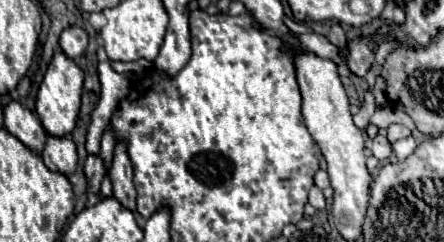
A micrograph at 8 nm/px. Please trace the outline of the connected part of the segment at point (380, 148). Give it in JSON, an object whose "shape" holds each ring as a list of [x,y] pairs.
{"shape":[[[380,134],[372,140],[370,150],[372,150],[372,154],[374,154],[378,160],[382,160],[382,162],[386,162],[386,160],[390,158],[390,154],[392,154],[390,142],[386,140],[386,136],[380,136]]]}

